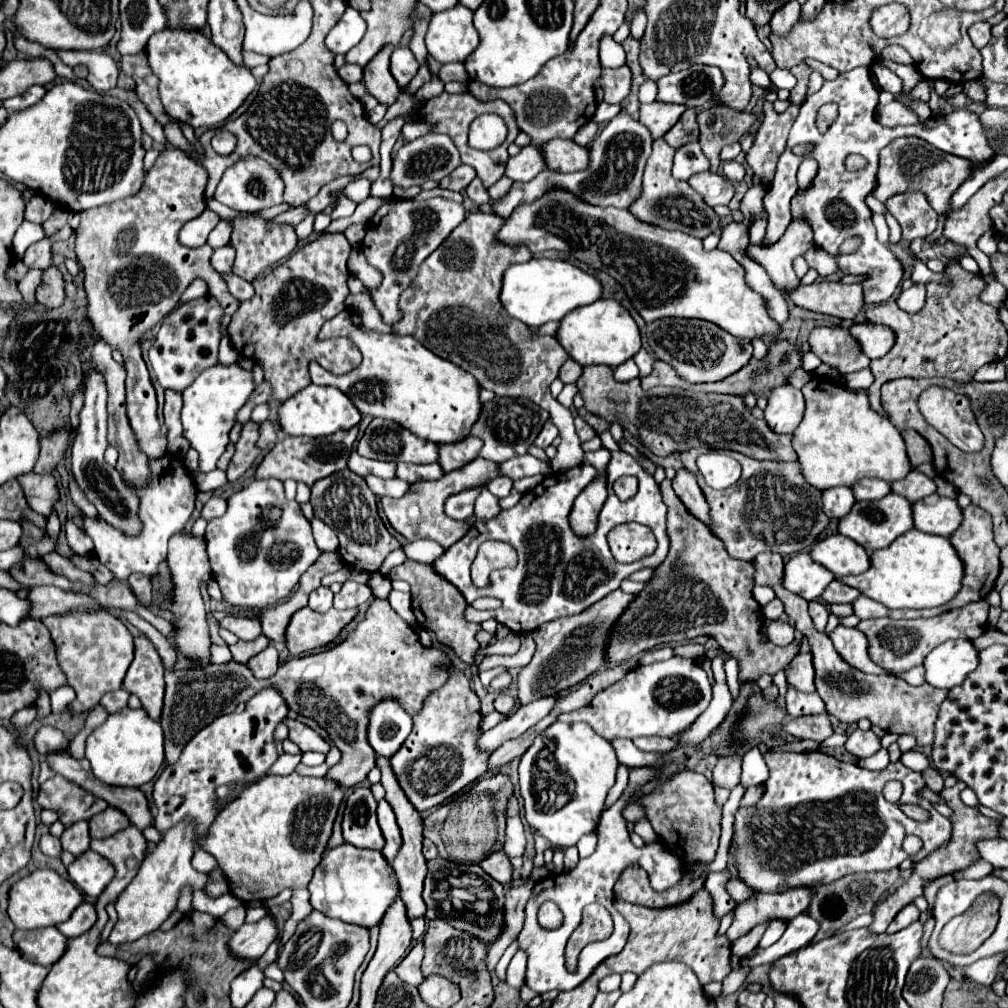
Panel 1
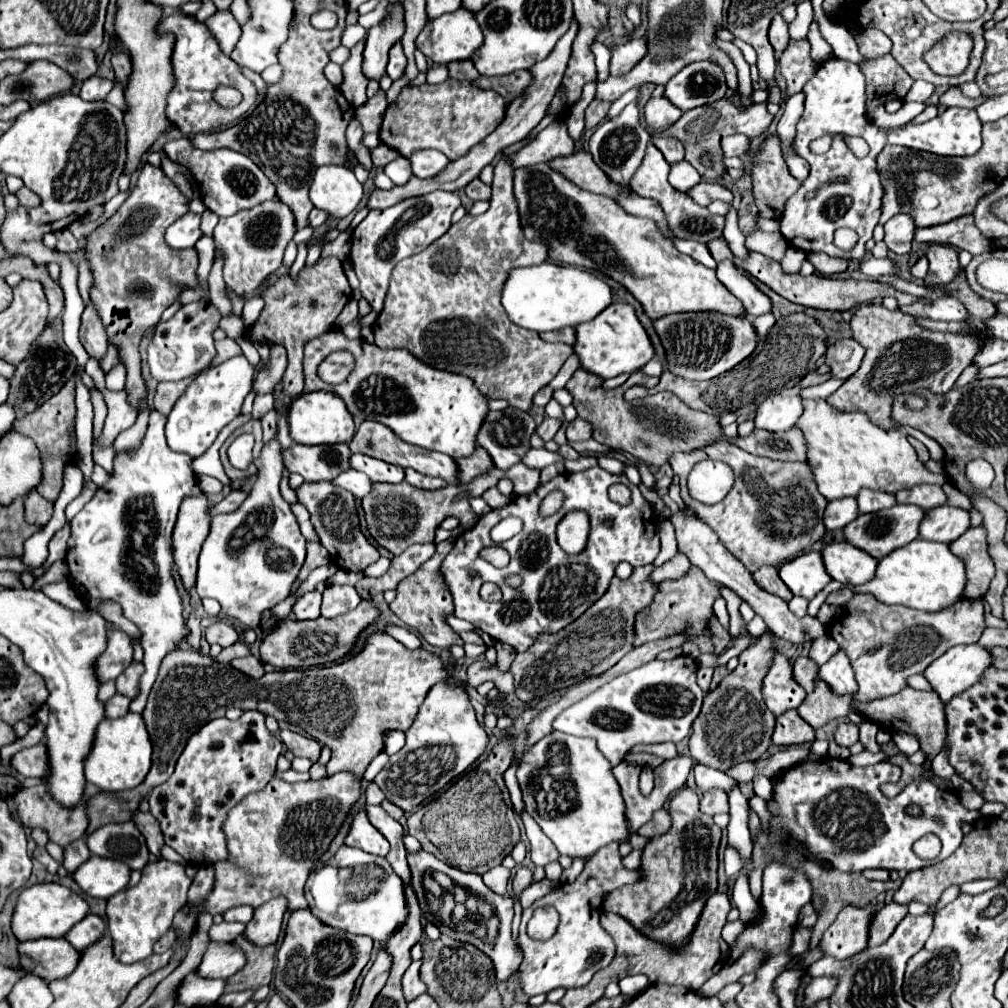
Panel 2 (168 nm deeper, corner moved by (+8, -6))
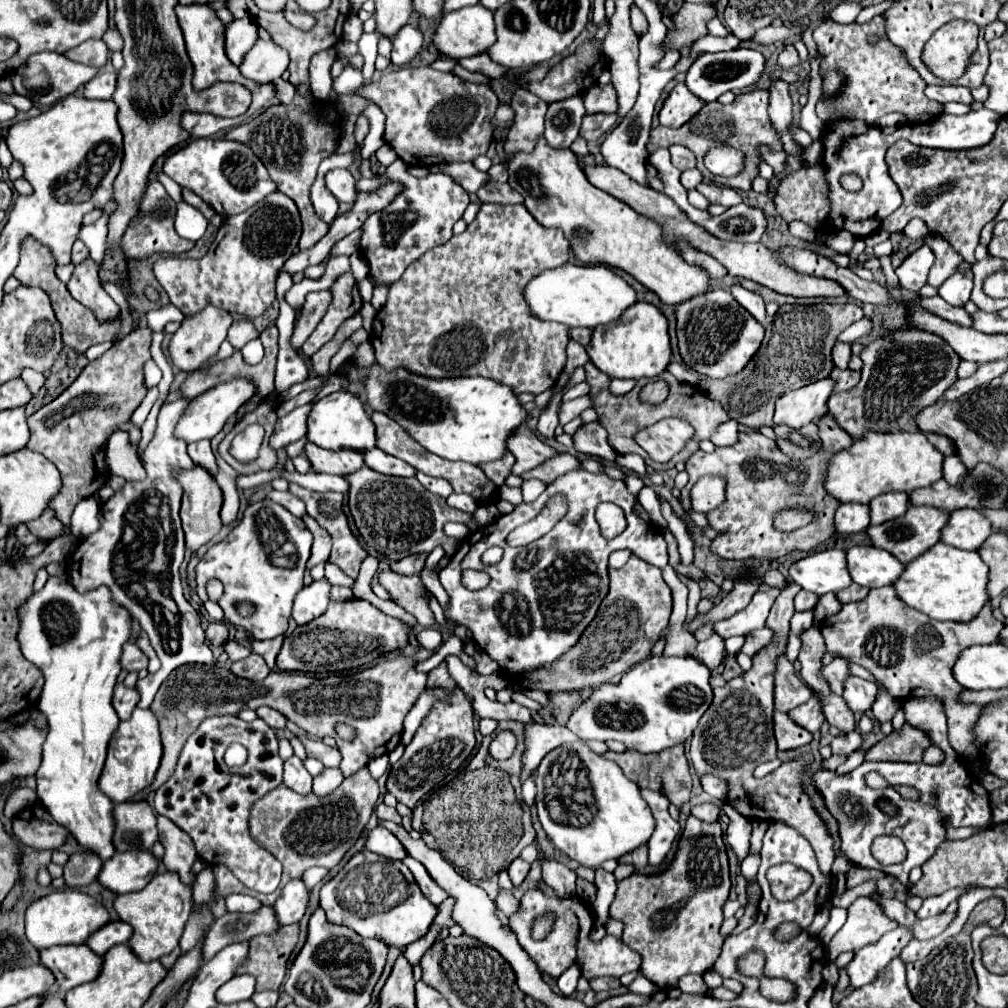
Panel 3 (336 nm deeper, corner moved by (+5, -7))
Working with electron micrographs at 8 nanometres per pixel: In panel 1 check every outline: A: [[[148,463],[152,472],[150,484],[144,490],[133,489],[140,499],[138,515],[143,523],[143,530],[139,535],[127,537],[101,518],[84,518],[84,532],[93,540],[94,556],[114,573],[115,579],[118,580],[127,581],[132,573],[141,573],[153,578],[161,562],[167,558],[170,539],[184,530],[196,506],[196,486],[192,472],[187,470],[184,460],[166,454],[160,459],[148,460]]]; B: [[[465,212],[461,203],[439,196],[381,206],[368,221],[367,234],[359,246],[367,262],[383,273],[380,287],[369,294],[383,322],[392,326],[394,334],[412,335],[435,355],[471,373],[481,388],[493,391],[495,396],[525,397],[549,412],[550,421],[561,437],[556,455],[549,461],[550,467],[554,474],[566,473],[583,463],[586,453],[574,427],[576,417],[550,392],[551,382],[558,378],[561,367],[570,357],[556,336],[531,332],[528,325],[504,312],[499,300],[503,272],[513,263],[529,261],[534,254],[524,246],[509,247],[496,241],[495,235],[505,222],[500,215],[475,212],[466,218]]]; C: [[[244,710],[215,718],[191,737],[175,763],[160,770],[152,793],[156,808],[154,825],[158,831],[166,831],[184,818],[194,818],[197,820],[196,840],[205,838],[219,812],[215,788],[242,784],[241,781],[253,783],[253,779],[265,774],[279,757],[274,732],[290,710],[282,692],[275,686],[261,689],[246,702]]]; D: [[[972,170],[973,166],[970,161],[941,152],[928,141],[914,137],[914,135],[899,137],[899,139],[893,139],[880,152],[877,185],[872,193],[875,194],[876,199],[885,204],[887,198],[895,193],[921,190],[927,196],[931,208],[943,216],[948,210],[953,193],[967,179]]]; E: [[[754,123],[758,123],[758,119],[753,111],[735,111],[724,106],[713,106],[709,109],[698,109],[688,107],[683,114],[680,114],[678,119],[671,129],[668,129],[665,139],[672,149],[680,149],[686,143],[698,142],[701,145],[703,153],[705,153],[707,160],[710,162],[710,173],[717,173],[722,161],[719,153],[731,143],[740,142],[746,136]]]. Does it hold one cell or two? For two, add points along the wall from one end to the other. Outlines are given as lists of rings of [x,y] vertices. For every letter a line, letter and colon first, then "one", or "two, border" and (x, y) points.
A: one
B: two, border (466, 218), (420, 265), (416, 277), (399, 297), (399, 308), (403, 318), (391, 325)
C: one
D: one
E: two, border (699, 109), (697, 112), (698, 141)

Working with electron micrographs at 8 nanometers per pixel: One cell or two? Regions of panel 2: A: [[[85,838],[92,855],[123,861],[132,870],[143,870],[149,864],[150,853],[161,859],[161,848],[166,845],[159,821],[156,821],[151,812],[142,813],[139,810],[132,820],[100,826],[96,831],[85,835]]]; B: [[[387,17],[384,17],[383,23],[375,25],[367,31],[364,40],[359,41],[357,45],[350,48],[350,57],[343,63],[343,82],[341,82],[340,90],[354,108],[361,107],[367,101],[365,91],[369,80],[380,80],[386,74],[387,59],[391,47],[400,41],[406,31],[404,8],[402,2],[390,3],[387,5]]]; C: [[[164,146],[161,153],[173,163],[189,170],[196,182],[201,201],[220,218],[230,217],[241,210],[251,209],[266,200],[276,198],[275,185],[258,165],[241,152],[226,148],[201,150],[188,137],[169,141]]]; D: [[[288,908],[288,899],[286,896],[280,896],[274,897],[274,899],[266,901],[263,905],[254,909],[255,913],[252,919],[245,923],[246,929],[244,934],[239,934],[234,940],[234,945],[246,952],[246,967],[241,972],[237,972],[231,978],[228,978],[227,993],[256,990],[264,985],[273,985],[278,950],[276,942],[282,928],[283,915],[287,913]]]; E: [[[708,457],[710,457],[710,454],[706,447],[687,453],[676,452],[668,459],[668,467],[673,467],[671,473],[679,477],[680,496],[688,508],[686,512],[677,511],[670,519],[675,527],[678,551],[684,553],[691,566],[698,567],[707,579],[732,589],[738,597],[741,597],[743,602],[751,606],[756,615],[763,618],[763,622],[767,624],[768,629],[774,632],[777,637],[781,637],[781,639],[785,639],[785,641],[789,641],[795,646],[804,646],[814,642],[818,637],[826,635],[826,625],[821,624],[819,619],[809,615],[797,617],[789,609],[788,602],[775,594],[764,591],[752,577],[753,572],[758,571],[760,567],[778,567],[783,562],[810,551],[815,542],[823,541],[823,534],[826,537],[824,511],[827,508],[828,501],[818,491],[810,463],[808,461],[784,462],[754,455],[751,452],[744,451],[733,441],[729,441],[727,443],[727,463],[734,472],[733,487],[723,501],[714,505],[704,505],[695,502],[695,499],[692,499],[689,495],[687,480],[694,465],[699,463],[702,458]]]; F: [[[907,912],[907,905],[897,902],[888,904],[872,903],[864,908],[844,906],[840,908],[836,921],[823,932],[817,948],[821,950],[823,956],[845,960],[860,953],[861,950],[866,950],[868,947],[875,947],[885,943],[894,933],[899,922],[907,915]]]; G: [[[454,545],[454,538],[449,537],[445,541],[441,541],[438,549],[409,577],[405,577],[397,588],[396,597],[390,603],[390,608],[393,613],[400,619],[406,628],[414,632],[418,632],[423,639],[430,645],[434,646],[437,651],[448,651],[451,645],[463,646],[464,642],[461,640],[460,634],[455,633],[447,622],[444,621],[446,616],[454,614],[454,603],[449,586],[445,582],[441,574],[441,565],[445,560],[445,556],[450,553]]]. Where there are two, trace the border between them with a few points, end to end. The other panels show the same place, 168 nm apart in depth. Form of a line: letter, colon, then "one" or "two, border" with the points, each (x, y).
A: two, border (133, 820), (144, 837), (150, 852)
B: two, border (364, 40), (361, 69), (368, 80)
C: one
D: two, border (244, 933), (251, 942), (258, 946), (275, 944)
E: two, border (688, 511), (704, 522), (715, 533), (718, 540), (751, 574)
F: two, border (883, 905), (871, 916), (867, 924), (868, 946)
G: one

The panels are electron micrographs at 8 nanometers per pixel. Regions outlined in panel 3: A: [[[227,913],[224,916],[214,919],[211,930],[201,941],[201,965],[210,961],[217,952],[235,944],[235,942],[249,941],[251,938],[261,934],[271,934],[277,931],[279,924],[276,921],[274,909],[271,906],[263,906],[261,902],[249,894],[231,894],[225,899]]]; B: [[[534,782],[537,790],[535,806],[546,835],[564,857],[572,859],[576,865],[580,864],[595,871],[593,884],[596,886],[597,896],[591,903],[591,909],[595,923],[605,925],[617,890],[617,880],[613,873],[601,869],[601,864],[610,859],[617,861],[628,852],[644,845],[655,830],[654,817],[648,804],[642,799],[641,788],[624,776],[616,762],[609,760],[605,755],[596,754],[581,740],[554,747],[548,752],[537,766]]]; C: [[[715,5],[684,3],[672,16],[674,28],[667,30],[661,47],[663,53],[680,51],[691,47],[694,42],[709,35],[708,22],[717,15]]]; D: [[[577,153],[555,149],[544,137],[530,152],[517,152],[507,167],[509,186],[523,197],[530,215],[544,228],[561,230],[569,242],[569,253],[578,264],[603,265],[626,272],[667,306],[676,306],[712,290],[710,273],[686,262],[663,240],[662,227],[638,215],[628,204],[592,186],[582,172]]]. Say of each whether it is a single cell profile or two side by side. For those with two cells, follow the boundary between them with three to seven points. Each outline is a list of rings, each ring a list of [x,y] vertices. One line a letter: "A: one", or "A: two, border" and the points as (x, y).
A: two, border (261, 906), (251, 912), (227, 913)
B: one
C: one
D: one

